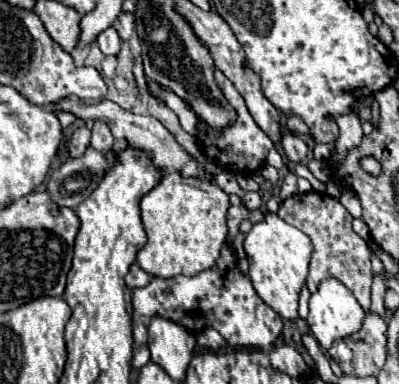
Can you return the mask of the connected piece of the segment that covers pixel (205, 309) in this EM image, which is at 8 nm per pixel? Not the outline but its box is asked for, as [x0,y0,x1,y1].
[132,206,283,368]

